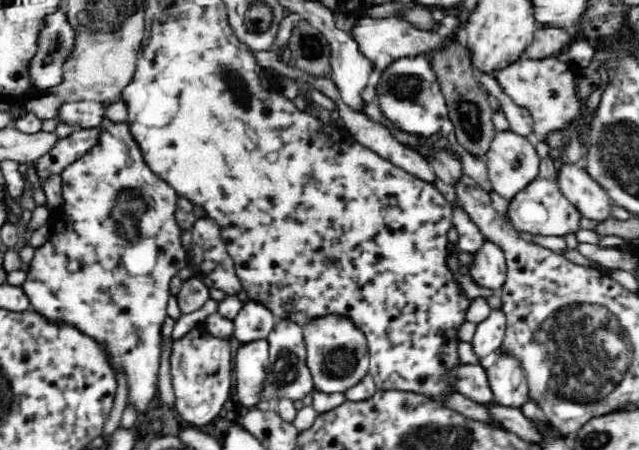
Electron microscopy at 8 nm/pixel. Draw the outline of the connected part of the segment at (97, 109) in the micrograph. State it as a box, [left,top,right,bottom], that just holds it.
[54,100,106,129]

